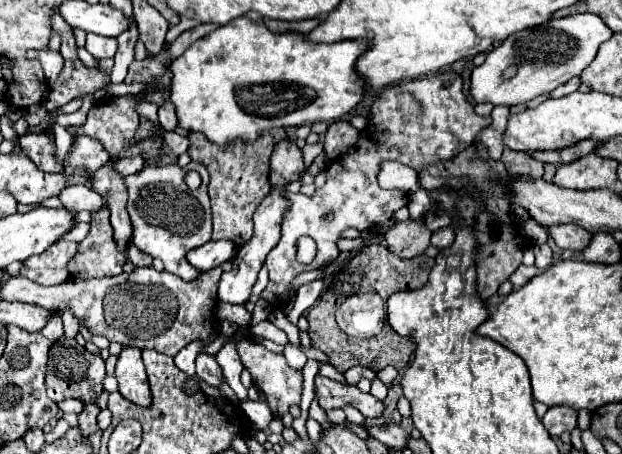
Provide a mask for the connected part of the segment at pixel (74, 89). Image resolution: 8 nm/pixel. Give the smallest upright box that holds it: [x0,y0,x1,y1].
[44,16,110,112]

